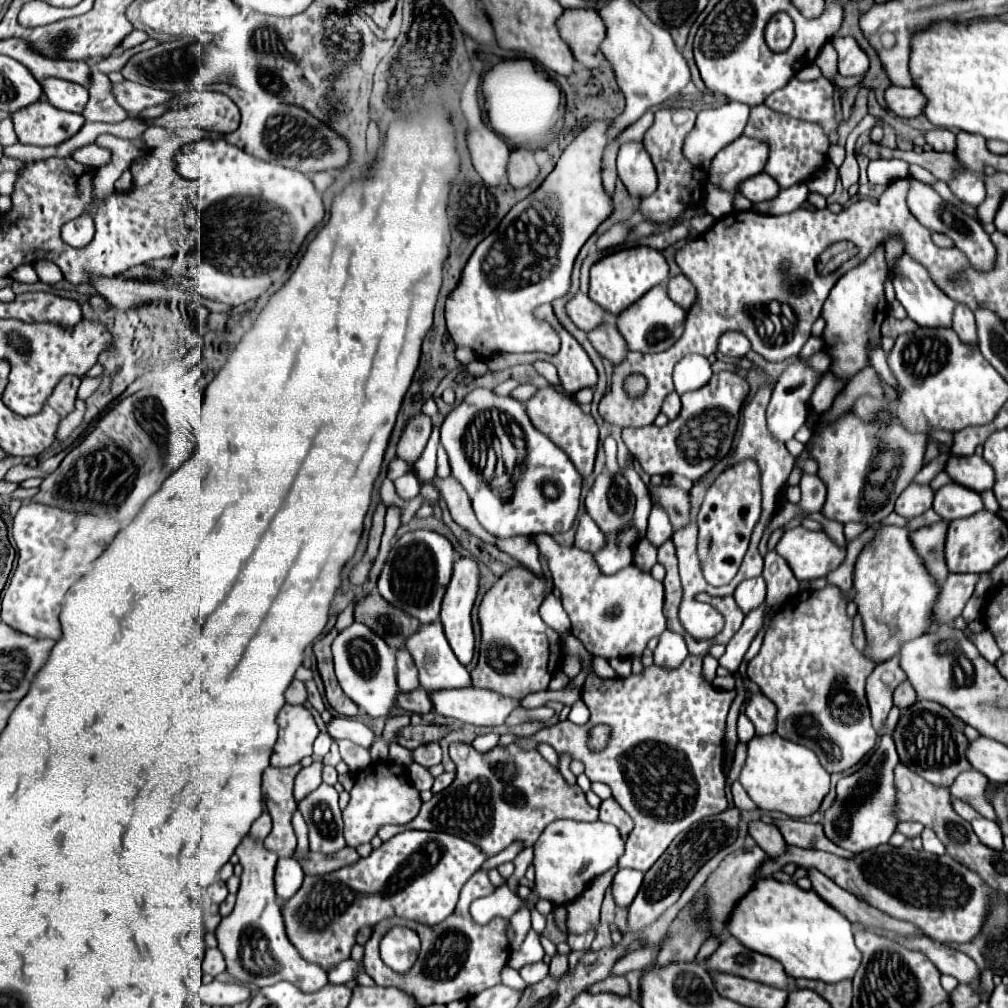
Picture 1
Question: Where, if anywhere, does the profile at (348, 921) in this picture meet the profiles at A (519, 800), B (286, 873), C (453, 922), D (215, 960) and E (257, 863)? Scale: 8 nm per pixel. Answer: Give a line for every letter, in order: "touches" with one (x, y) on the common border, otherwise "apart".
A: touches (465, 840)
B: touches (298, 889)
C: touches (437, 923)
D: apart
E: touches (298, 952)

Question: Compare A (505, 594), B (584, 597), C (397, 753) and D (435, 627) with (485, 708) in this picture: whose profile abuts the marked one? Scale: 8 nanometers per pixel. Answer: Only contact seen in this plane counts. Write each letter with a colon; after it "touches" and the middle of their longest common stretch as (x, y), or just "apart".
A: touches (496, 691)
B: apart
C: apart
D: touches (450, 688)

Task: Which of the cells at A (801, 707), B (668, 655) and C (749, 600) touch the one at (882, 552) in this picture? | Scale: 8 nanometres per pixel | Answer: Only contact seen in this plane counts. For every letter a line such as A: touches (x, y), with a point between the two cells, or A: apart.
A: touches (867, 657)
B: apart
C: apart

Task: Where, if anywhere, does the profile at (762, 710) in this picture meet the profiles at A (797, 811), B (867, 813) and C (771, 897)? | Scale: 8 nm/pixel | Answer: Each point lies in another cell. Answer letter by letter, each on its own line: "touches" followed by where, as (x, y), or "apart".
A: touches (765, 734)
B: apart
C: apart

